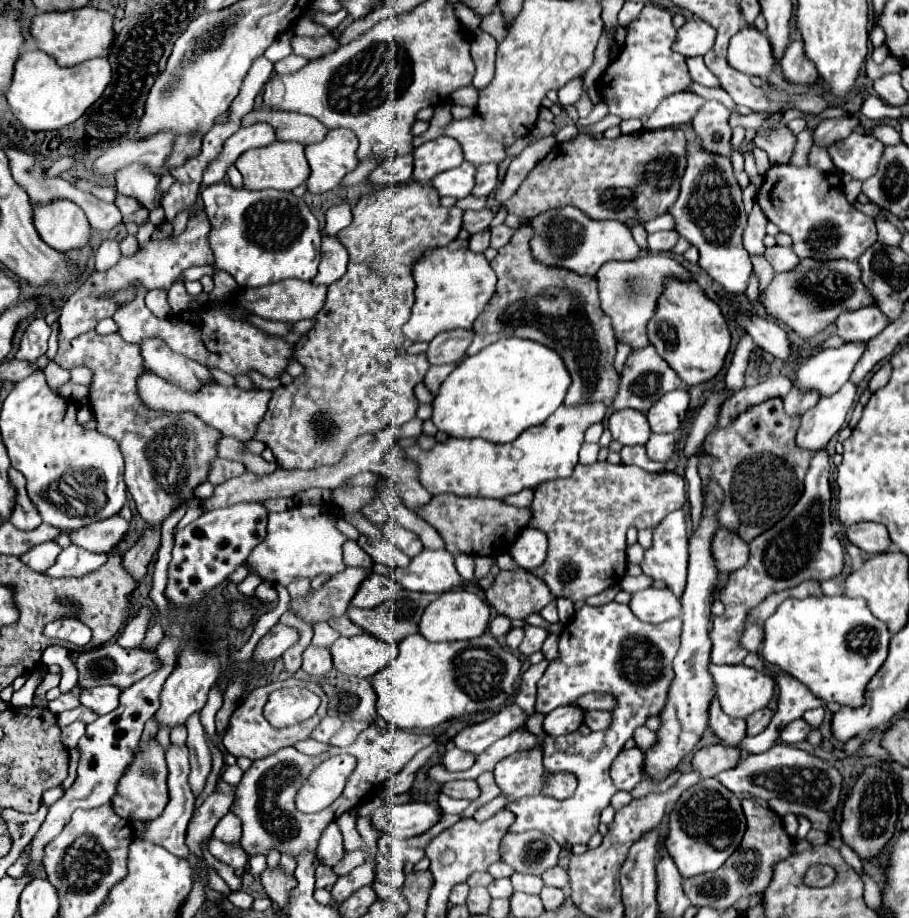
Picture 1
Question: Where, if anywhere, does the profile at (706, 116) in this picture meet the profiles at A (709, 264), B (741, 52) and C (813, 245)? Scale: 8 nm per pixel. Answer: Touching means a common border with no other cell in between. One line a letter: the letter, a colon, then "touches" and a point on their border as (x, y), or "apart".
A: touches (713, 151)
B: apart
C: apart

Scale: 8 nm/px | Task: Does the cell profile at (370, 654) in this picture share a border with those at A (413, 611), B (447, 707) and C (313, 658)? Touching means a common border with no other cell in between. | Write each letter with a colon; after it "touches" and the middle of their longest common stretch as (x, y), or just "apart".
A: touches (380, 638)
B: touches (386, 664)
C: touches (331, 656)

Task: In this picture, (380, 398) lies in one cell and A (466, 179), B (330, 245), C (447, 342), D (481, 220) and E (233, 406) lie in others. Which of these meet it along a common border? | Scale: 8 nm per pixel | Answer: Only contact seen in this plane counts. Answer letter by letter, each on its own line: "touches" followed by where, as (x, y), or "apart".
A: touches (435, 188)
B: touches (347, 261)
C: touches (426, 359)
D: touches (461, 218)
E: touches (263, 415)

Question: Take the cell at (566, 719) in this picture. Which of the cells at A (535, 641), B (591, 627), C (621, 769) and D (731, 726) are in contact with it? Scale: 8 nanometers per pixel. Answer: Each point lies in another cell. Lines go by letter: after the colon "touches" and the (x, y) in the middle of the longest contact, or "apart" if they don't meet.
A: apart
B: touches (559, 707)
C: apart
D: apart

